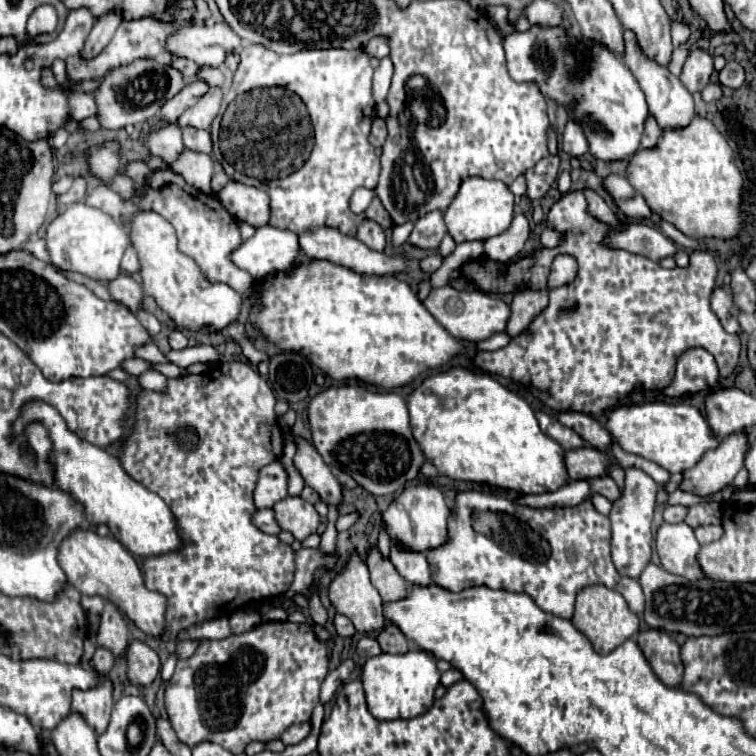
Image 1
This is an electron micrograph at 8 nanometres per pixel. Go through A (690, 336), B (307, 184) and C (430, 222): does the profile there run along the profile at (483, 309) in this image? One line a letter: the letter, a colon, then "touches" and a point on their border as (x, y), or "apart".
A: touches (484, 291)
B: apart
C: apart

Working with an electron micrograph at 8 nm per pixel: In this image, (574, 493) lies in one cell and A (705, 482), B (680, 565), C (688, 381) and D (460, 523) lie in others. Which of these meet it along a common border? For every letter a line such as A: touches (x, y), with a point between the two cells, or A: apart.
A: apart
B: apart
C: apart
D: touches (550, 507)

